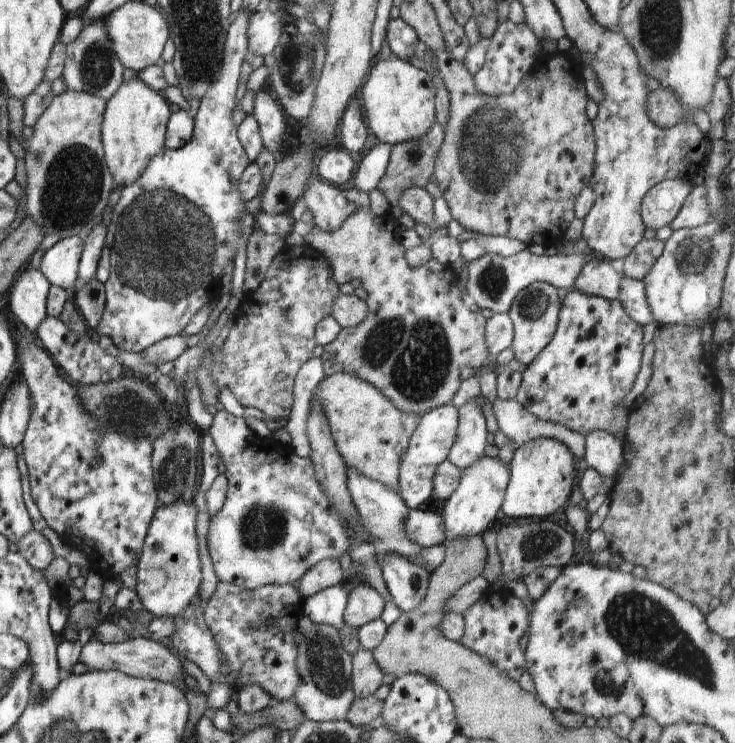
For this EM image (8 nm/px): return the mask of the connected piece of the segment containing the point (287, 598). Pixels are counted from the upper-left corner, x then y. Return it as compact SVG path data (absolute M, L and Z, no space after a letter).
M219 582L204 604L203 615L224 653L229 672L238 672L236 686L258 685L274 701L295 695L300 684L297 669L298 618L303 614L302 596L294 585L268 585L246 590L236 583Z

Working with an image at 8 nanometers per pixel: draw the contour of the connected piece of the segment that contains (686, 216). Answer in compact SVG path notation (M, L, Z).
M705 183L693 185L677 217L669 224L672 230L691 229L711 220Z

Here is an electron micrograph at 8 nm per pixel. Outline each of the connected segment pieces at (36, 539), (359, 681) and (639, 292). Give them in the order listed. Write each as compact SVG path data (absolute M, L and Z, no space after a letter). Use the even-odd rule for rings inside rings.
M30 529L18 542L18 552L36 570L44 570L55 557L50 542L41 532Z
M360 647L352 656L351 683L356 698L373 695L385 675L376 664L373 652Z
M623 275L620 284L618 300L628 316L640 326L654 321L646 300L644 281Z

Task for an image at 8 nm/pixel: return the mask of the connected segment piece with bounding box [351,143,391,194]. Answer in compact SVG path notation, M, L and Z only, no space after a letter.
M378 143L364 156L360 166L354 170L351 185L359 191L368 193L378 186L384 176L391 153L391 144Z

